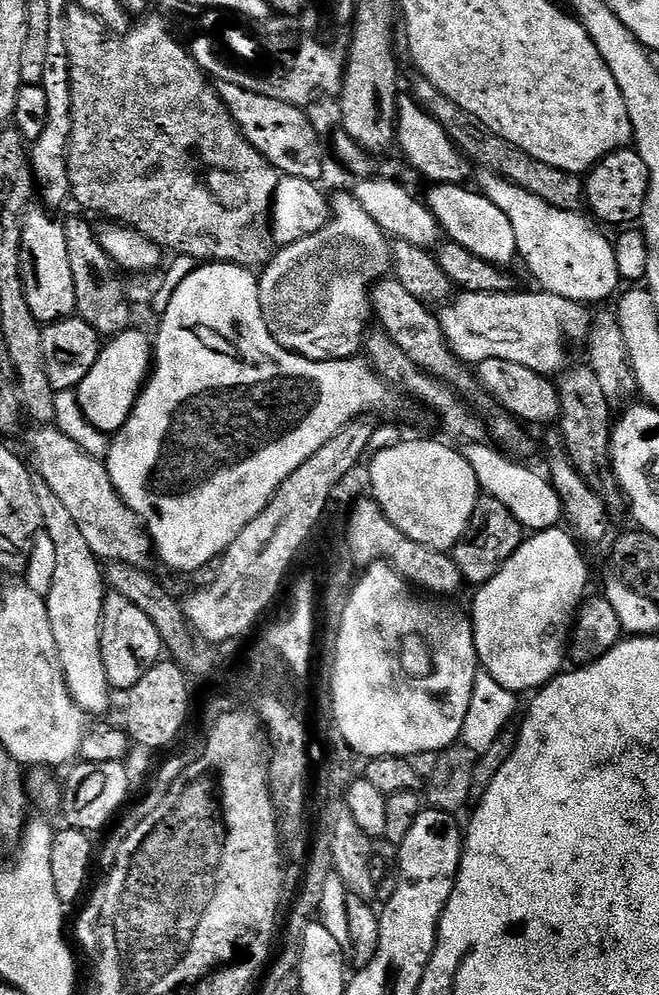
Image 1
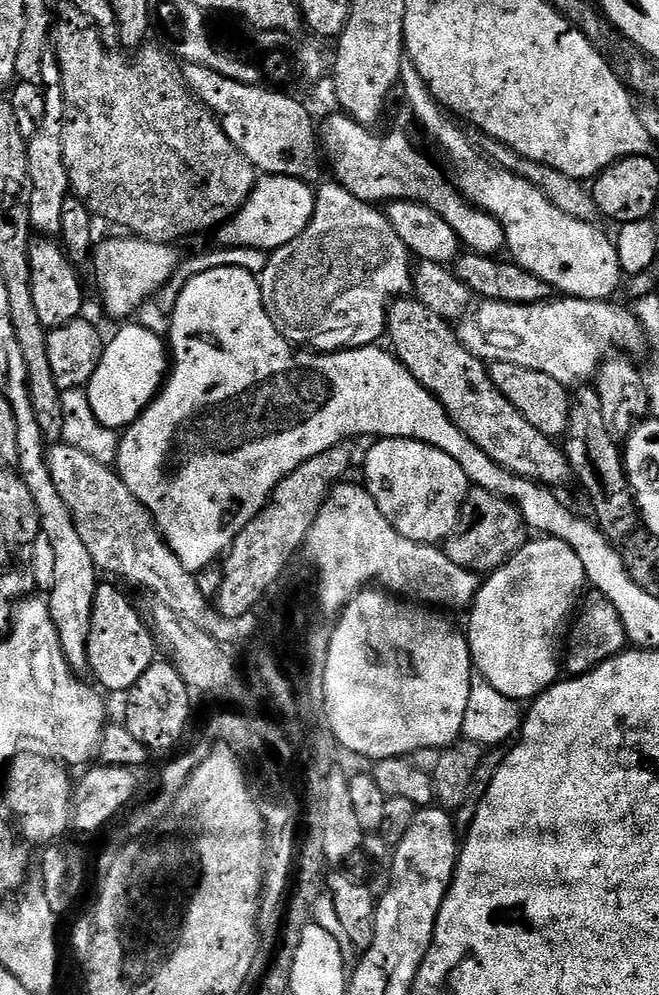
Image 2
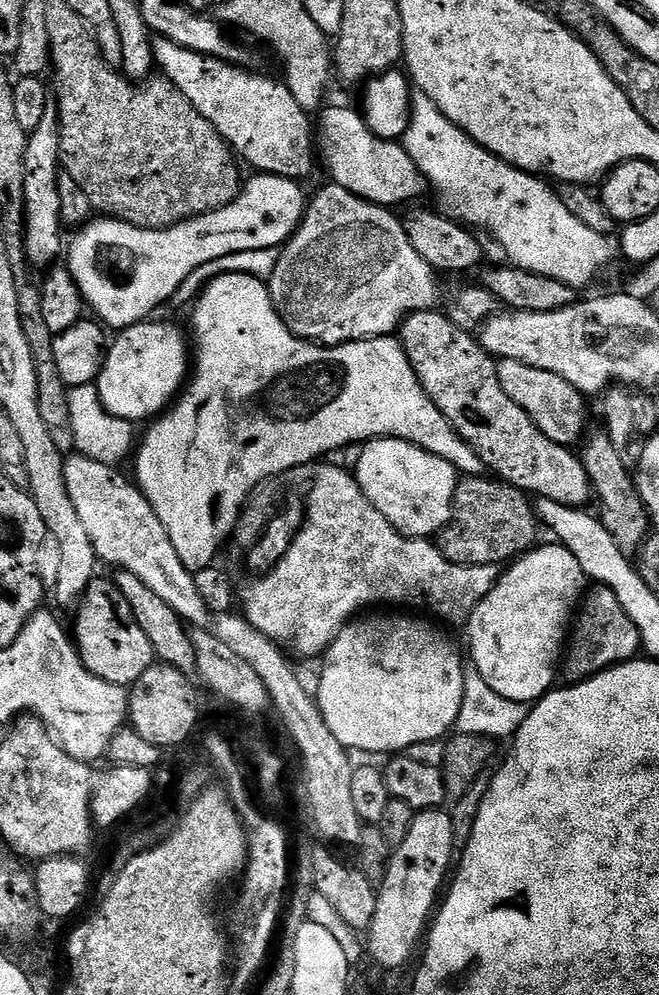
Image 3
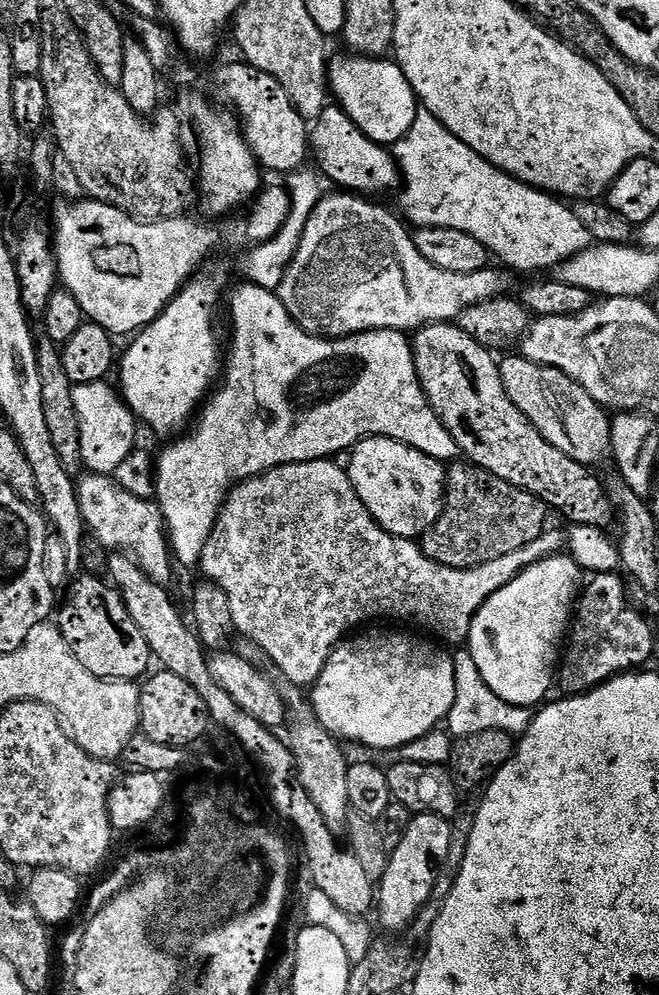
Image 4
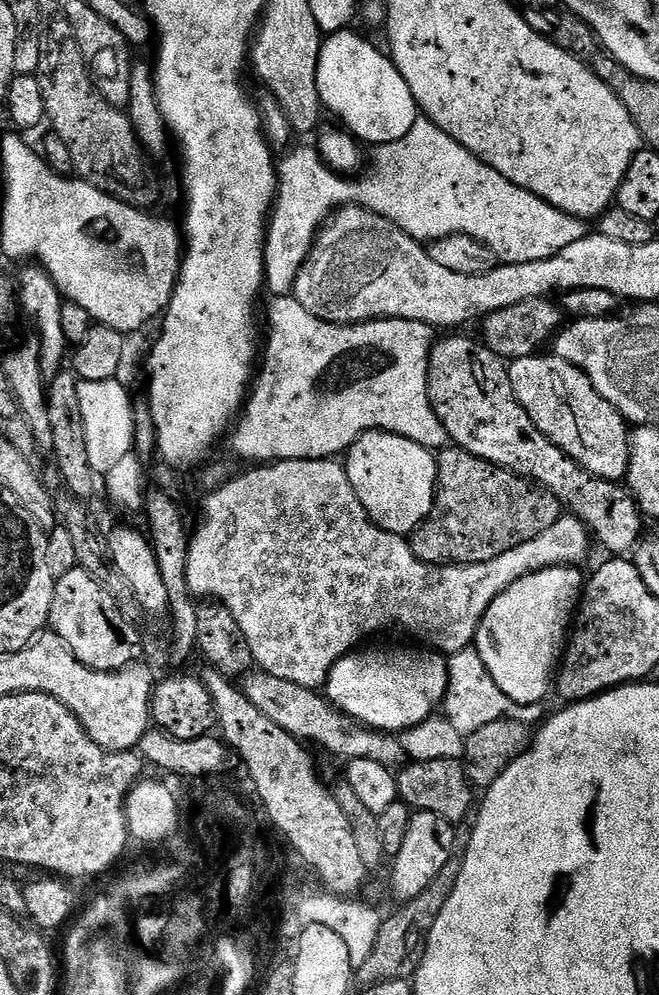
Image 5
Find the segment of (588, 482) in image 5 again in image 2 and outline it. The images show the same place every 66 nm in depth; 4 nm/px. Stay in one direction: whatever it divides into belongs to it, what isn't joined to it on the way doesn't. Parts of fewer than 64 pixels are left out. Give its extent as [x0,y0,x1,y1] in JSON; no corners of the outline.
[386,298,573,490]

